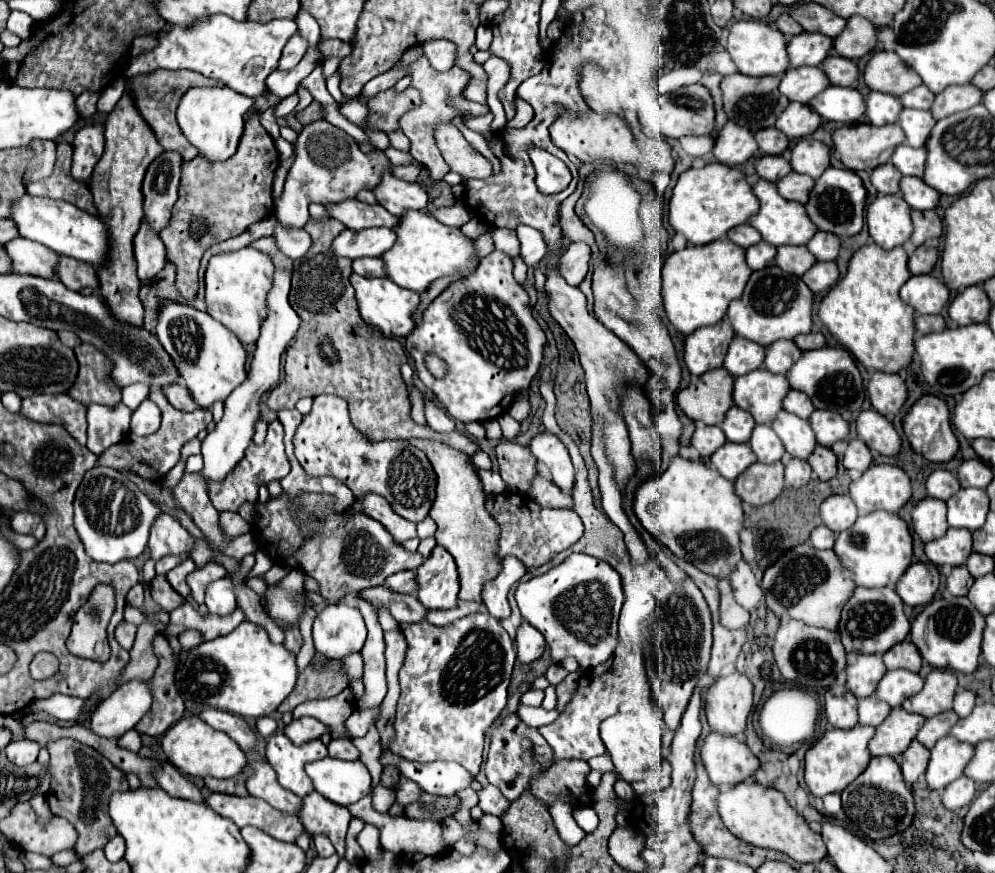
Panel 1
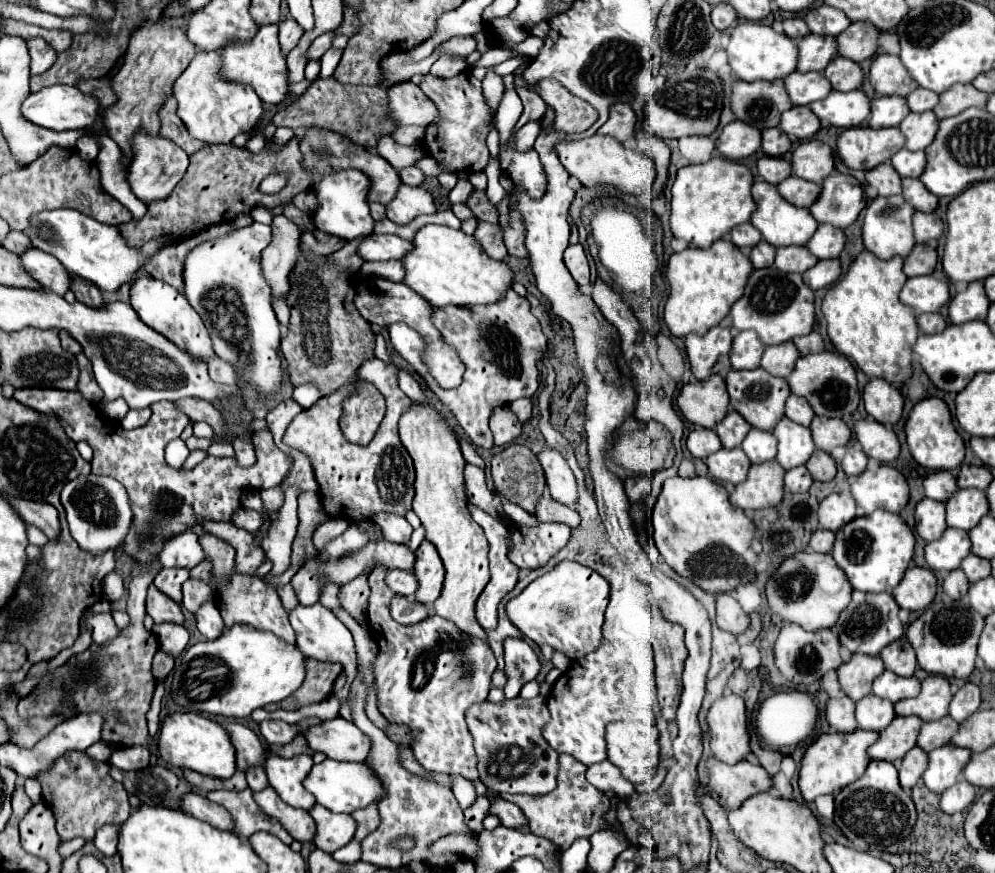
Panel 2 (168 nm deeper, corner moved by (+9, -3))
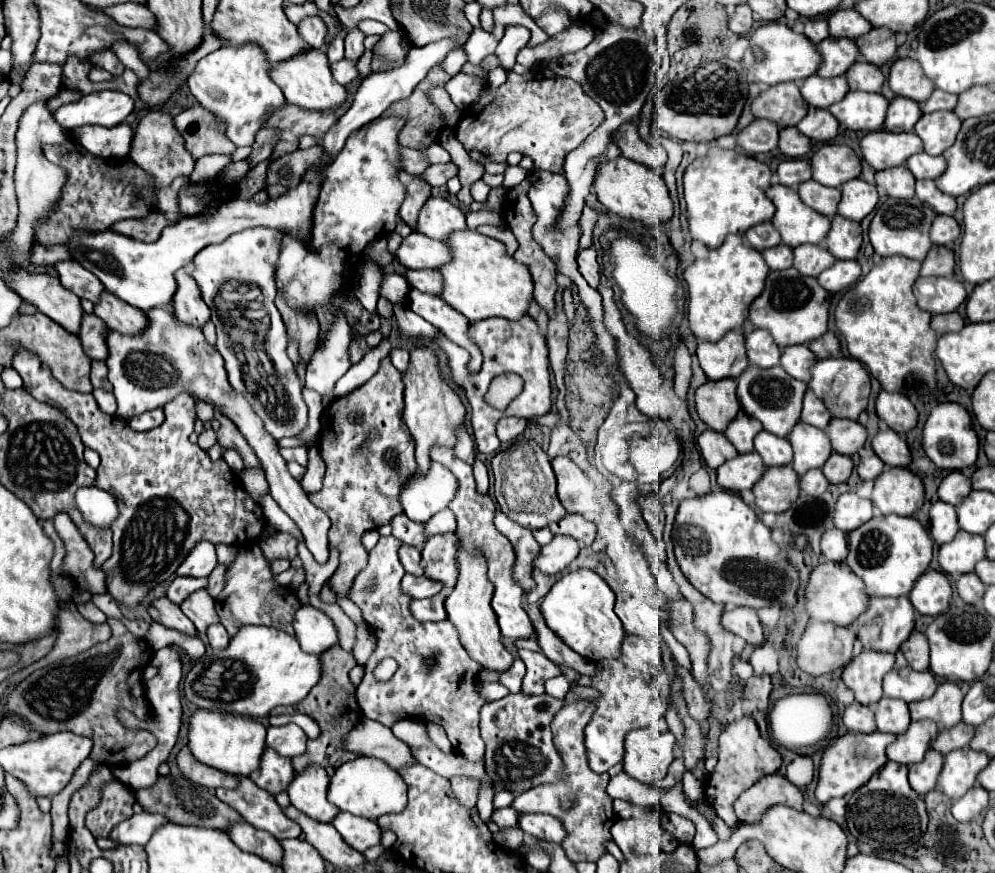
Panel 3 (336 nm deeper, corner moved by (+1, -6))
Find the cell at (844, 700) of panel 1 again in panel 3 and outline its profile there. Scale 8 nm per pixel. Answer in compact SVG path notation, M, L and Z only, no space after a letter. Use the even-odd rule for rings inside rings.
M853 701L845 713L843 713L843 723L851 733L873 733L875 731L875 721L873 721L873 711L857 701Z

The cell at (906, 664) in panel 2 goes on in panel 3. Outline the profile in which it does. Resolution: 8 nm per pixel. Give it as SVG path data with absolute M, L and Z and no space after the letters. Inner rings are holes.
M913 631L905 643L901 643L901 653L915 671L929 669L929 645L923 633Z

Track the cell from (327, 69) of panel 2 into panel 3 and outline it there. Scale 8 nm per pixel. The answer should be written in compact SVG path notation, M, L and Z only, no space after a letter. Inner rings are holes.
M359 29L351 31L351 33L345 37L345 59L347 59L347 61L357 61L357 59L363 55L363 51L365 51L363 39L365 39L365 35L363 35Z

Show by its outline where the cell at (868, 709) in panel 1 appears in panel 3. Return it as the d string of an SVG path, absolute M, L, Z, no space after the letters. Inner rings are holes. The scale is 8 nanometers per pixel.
M881 697L881 701L873 707L873 713L875 713L877 731L881 731L881 733L899 735L899 733L903 733L903 731L909 727L909 723L911 723L907 703L901 701L901 699Z

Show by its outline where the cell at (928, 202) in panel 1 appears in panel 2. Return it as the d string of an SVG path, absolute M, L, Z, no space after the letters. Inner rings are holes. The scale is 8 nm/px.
M903 178L903 196L919 212L933 212L939 202L939 198L933 196L917 178Z

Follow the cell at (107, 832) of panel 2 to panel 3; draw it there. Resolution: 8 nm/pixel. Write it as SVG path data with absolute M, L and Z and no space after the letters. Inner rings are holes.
M141 813L141 815L133 815L131 819L119 823L113 831L111 831L111 839L117 845L145 845L153 831L163 825L167 819L163 815L157 813Z

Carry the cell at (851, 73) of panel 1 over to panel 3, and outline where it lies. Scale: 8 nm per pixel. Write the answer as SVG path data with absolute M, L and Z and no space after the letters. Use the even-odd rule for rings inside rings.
M857 61L845 71L845 79L851 91L875 91L879 93L883 87L883 73L877 65L869 65L867 61Z

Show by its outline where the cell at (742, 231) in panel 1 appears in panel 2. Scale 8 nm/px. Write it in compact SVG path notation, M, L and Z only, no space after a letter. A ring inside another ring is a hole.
M751 222L739 224L737 228L731 230L731 242L739 248L753 248L759 240L761 240L761 232Z

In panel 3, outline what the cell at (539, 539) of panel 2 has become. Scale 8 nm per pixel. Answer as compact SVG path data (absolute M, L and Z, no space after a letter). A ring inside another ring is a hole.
M555 535L549 545L543 545L539 555L533 559L533 569L539 569L541 573L553 575L563 571L577 555L579 555L579 543L573 537L561 537Z

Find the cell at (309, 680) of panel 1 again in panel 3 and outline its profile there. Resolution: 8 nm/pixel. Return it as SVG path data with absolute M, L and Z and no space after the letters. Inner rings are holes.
M337 645L337 647L331 647L329 651L325 651L321 655L321 665L323 665L323 671L321 671L321 679L319 679L317 687L313 687L313 691L301 703L295 705L295 709L299 713L305 713L319 723L321 735L319 735L319 739L313 739L313 741L307 743L305 755L299 755L297 759L291 759L295 771L303 771L311 763L317 763L321 767L327 767L327 765L339 767L345 761L351 761L355 757L353 753L347 753L347 751L341 749L341 739L345 737L345 733L351 731L351 727L355 725L353 721L357 717L361 717L361 711L355 703L355 687L349 681L349 671L357 665L355 657L347 651L343 651Z

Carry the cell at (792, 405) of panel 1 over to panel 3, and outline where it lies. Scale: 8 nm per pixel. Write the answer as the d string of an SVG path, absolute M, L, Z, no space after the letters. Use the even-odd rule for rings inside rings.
M807 391L805 393L805 399L803 399L803 411L801 411L801 421L817 427L817 429L827 429L829 421L831 421L831 415L829 411L825 411L825 405L821 403L821 399L817 399L813 395L813 391Z

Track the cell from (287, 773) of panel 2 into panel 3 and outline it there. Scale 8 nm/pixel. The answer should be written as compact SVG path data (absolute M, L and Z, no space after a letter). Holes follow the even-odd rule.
M309 765L305 771L295 773L293 781L287 787L287 795L291 805L309 815L315 821L331 823L339 809L327 801L327 785L329 775L323 767Z

